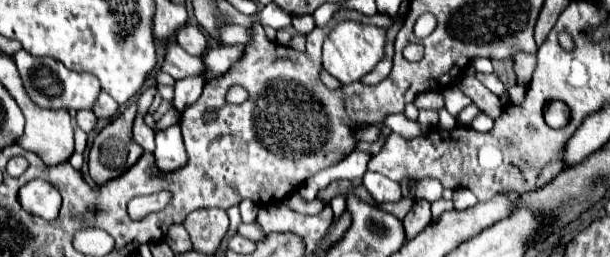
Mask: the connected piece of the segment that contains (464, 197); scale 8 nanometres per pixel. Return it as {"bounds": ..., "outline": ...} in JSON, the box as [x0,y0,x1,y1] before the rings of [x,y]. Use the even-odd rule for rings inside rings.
{"bounds":[453,189,477,209],"outline":[[[455,189],[453,191],[453,205],[455,205],[455,209],[473,207],[473,203],[477,203],[477,197],[473,195],[473,191],[469,191],[469,189]]]}

